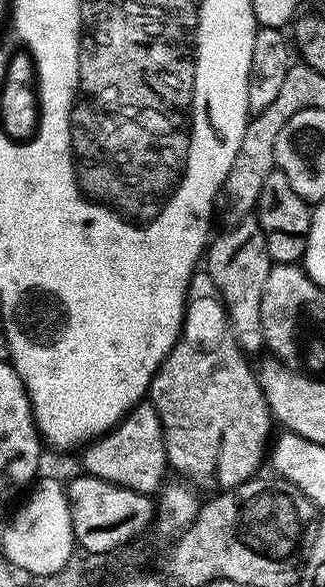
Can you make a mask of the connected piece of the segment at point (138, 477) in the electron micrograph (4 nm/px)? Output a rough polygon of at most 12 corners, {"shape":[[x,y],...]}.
{"shape":[[148,399],[83,446],[83,472],[159,494],[170,469]]}

